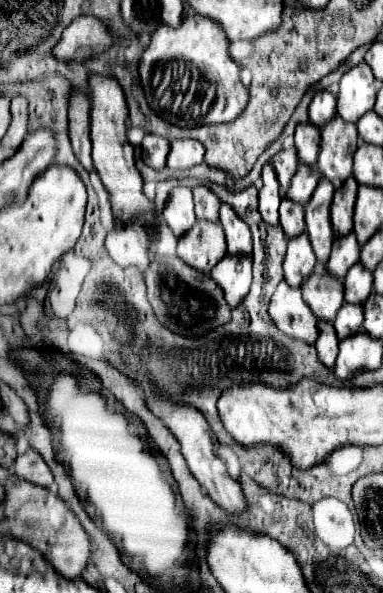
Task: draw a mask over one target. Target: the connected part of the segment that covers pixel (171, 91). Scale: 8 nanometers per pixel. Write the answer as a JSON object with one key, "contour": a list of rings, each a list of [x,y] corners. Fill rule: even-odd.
{"contour":[[[185,17],[175,29],[159,25],[139,61],[139,79],[149,107],[177,127],[229,123],[241,115],[249,91],[239,81],[241,67],[229,57],[225,31],[207,17]]]}

